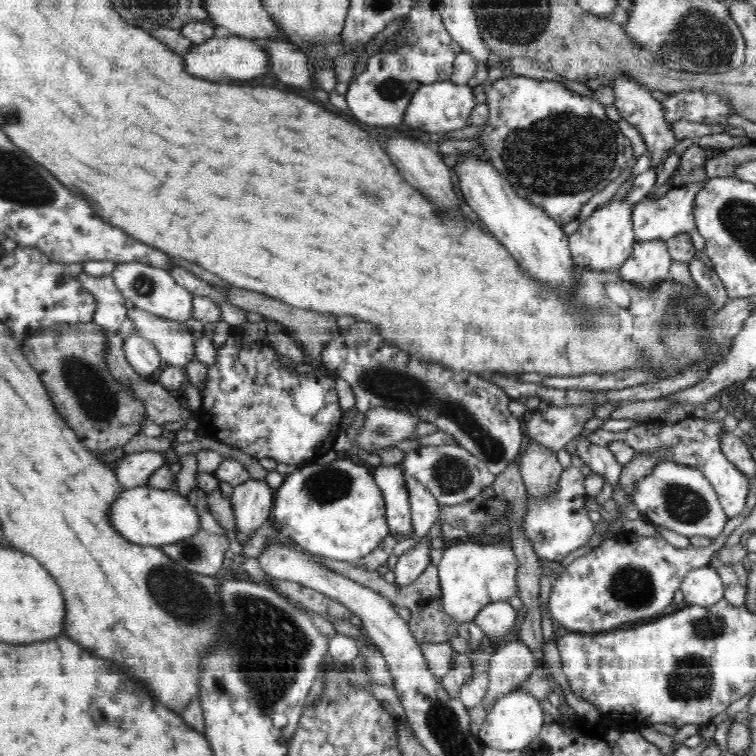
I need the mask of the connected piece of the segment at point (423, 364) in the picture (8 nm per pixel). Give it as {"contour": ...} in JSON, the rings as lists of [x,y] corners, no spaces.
{"contour":[[[358,320],[348,328],[342,329],[341,334],[334,340],[327,342],[320,350],[320,357],[327,372],[342,377],[350,384],[356,398],[355,407],[359,412],[366,413],[374,408],[390,408],[412,414],[420,421],[433,424],[440,431],[447,432],[456,440],[456,444],[480,459],[494,475],[504,472],[505,466],[519,458],[524,440],[521,420],[509,410],[510,398],[507,393],[477,374],[450,369],[440,365],[438,361],[424,361],[423,358],[412,357],[395,342],[386,342],[386,338],[383,338],[370,322]]]}

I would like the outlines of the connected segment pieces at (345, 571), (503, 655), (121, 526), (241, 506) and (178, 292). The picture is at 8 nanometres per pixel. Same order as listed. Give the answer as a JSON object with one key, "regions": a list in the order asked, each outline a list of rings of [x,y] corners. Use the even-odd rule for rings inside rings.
{"regions":[[[[307,551],[307,555],[311,556],[318,564],[326,566],[328,570],[333,570],[354,582],[363,584],[366,588],[377,592],[380,596],[389,600],[396,608],[409,608],[411,619],[409,620],[408,625],[413,637],[418,641],[418,644],[448,643],[452,636],[459,636],[458,625],[460,622],[448,617],[447,614],[443,612],[443,606],[440,605],[441,588],[437,572],[438,567],[432,565],[432,563],[428,564],[424,569],[424,572],[422,572],[418,578],[410,581],[407,585],[400,586],[396,585],[396,583],[386,581],[378,572],[363,569],[351,561],[327,559],[320,555],[314,555],[310,553],[310,551]]],[[[513,639],[498,646],[489,661],[489,686],[486,697],[477,707],[469,709],[470,730],[477,736],[490,706],[501,696],[517,688],[528,680],[535,669],[532,651],[520,640]]],[[[147,484],[120,490],[109,506],[109,522],[113,530],[128,541],[157,547],[183,542],[187,536],[196,534],[201,528],[198,512],[185,495],[176,490],[150,488]]],[[[251,478],[233,488],[231,503],[236,518],[236,538],[241,548],[257,528],[272,520],[274,496],[266,479]]],[[[136,261],[117,263],[110,275],[126,301],[148,313],[183,323],[193,316],[191,304],[194,296],[189,290],[180,286],[172,274],[162,267],[153,267]]]]}

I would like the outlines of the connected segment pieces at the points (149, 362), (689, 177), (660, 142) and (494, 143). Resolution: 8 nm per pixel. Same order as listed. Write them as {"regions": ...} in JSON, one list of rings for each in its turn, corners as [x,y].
{"regions":[[[[138,332],[124,339],[122,351],[130,367],[143,378],[156,378],[163,366],[158,349],[148,339],[142,338]]],[[[690,146],[681,153],[680,165],[673,172],[674,186],[682,187],[686,184],[705,182],[707,179],[706,169],[704,168],[706,164],[706,152],[700,148],[700,146]]],[[[618,77],[618,80],[612,84],[612,90],[614,91],[614,104],[623,122],[631,124],[645,142],[646,151],[651,156],[651,169],[655,172],[662,170],[664,161],[669,156],[668,151],[672,150],[680,141],[674,135],[674,131],[670,130],[670,126],[663,117],[663,106],[650,95],[650,89],[637,84],[631,78]]],[[[515,74],[484,86],[484,92],[490,118],[478,136],[480,146],[486,148],[480,158],[493,166],[518,196],[539,206],[561,227],[578,219],[580,209],[594,194],[614,182],[629,165],[635,165],[631,140],[608,118],[605,106],[594,98],[578,95],[556,81]]]]}

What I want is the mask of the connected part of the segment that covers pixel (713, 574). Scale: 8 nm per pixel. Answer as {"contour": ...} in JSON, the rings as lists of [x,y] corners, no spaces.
{"contour":[[[709,565],[688,571],[680,589],[687,604],[700,606],[712,606],[724,599],[725,593],[725,586],[718,571]]]}

